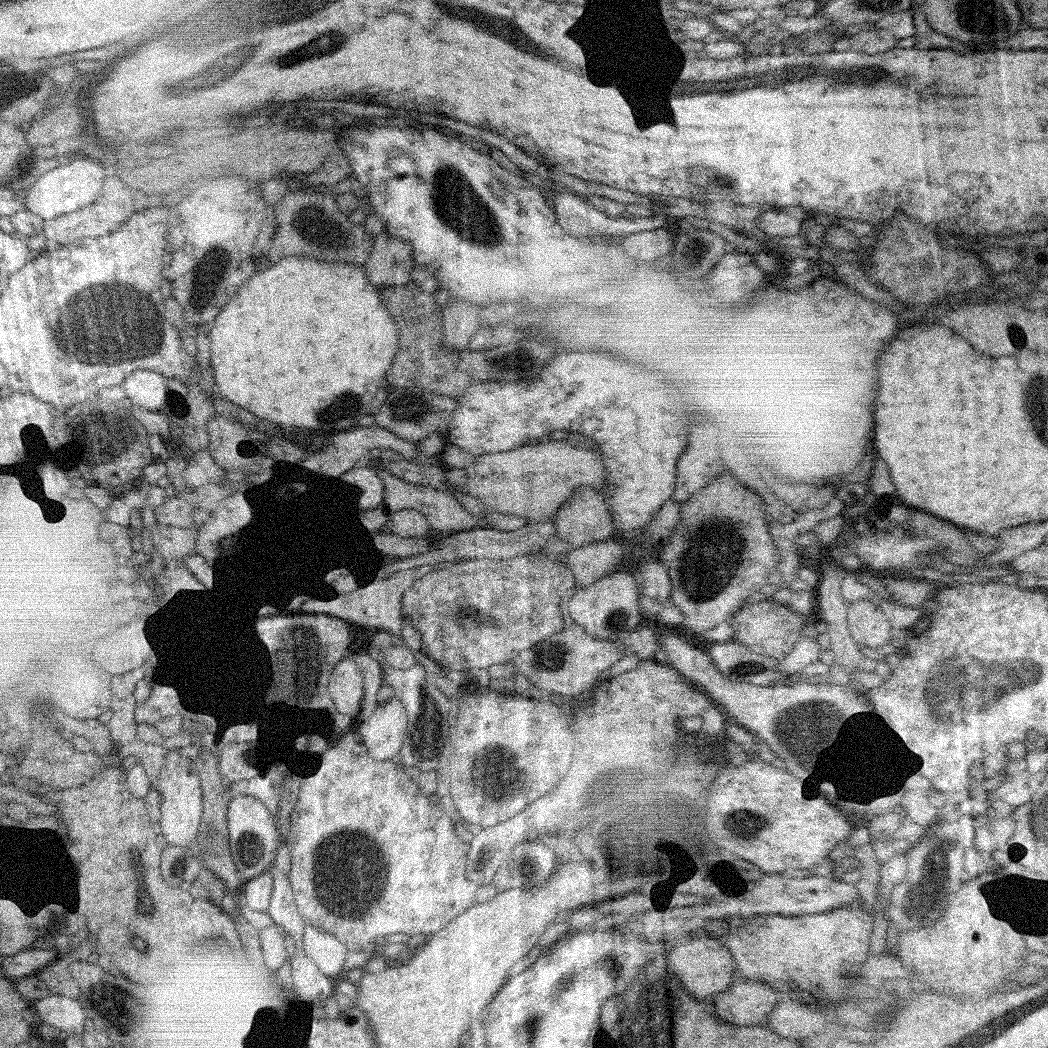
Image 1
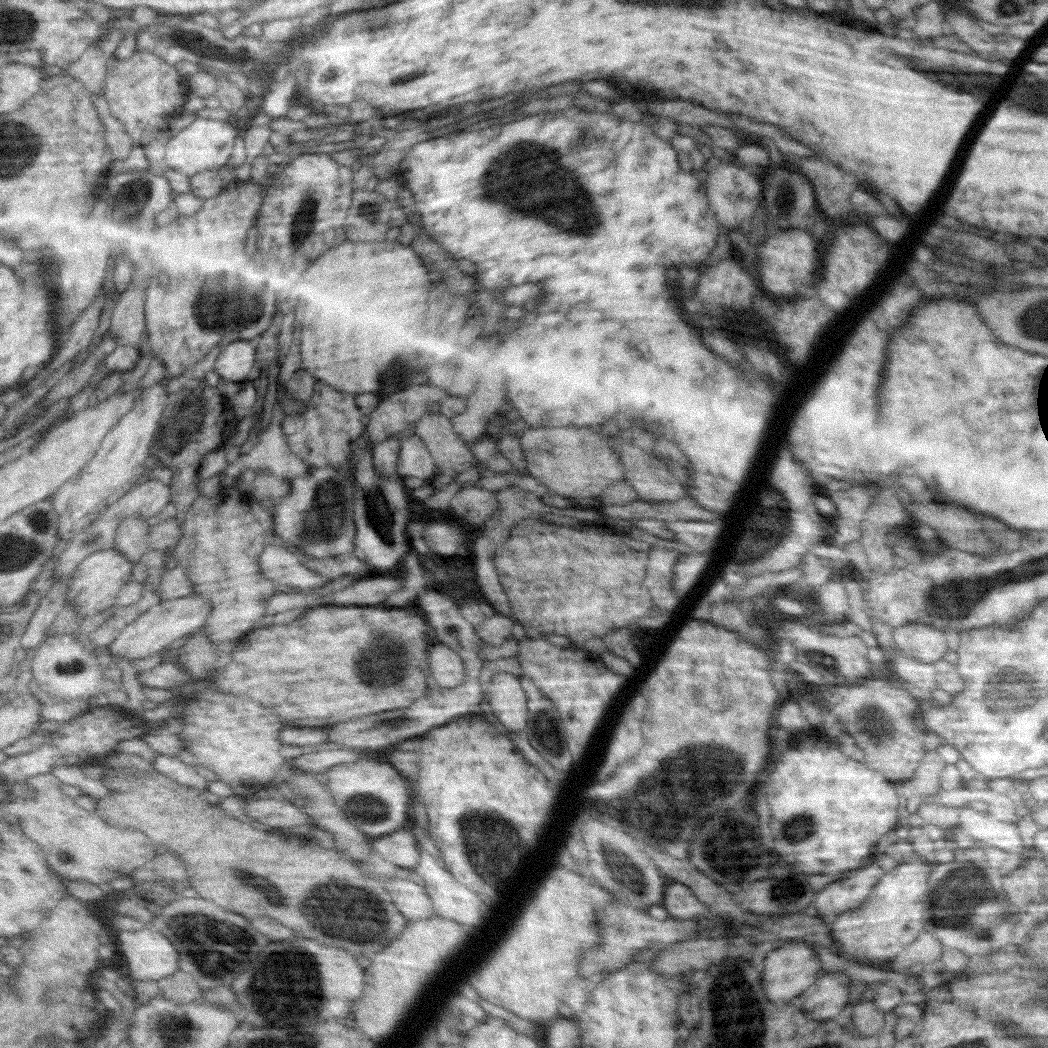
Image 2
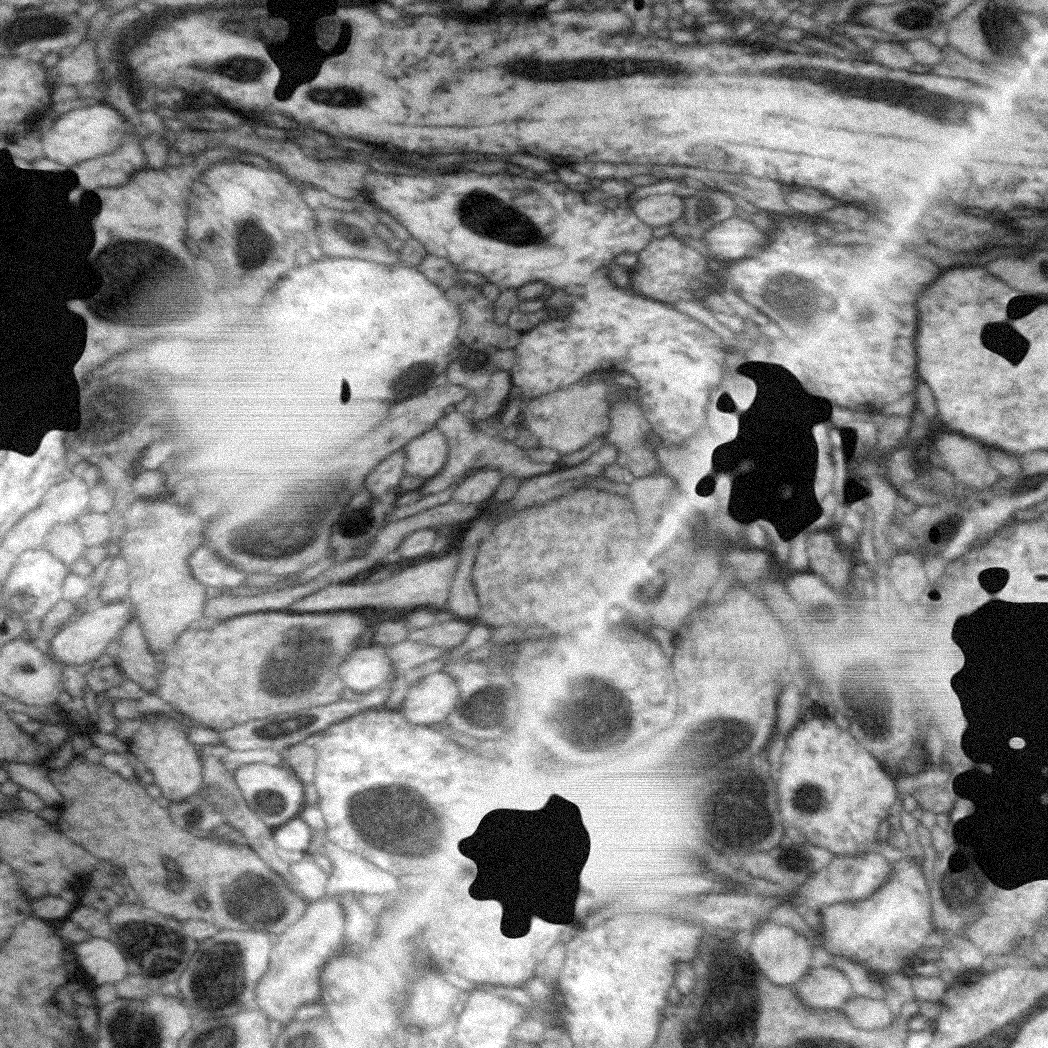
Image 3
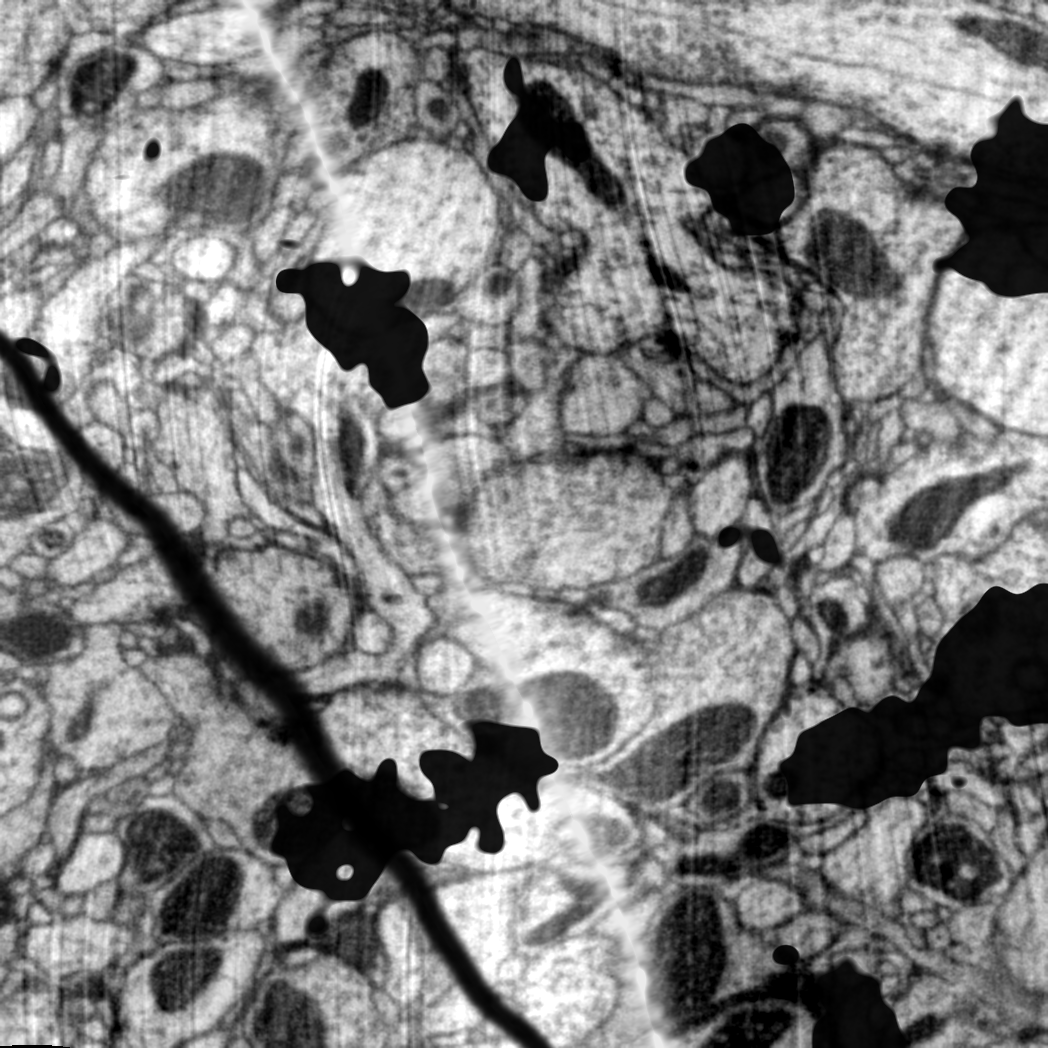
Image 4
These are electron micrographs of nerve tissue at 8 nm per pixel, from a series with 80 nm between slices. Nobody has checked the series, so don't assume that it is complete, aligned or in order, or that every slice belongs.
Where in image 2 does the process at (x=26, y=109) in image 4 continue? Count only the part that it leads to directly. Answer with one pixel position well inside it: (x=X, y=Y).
(x=85, y=261)

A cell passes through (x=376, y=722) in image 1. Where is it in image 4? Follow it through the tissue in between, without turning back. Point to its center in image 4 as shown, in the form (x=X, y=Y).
(x=445, y=669)

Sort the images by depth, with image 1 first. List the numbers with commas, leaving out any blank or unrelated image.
1, 3, 2, 4

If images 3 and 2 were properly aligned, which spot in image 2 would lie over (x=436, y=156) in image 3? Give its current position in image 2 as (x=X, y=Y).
(x=491, y=113)

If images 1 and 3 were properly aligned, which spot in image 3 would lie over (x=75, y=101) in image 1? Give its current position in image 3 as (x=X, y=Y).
(x=90, y=48)

